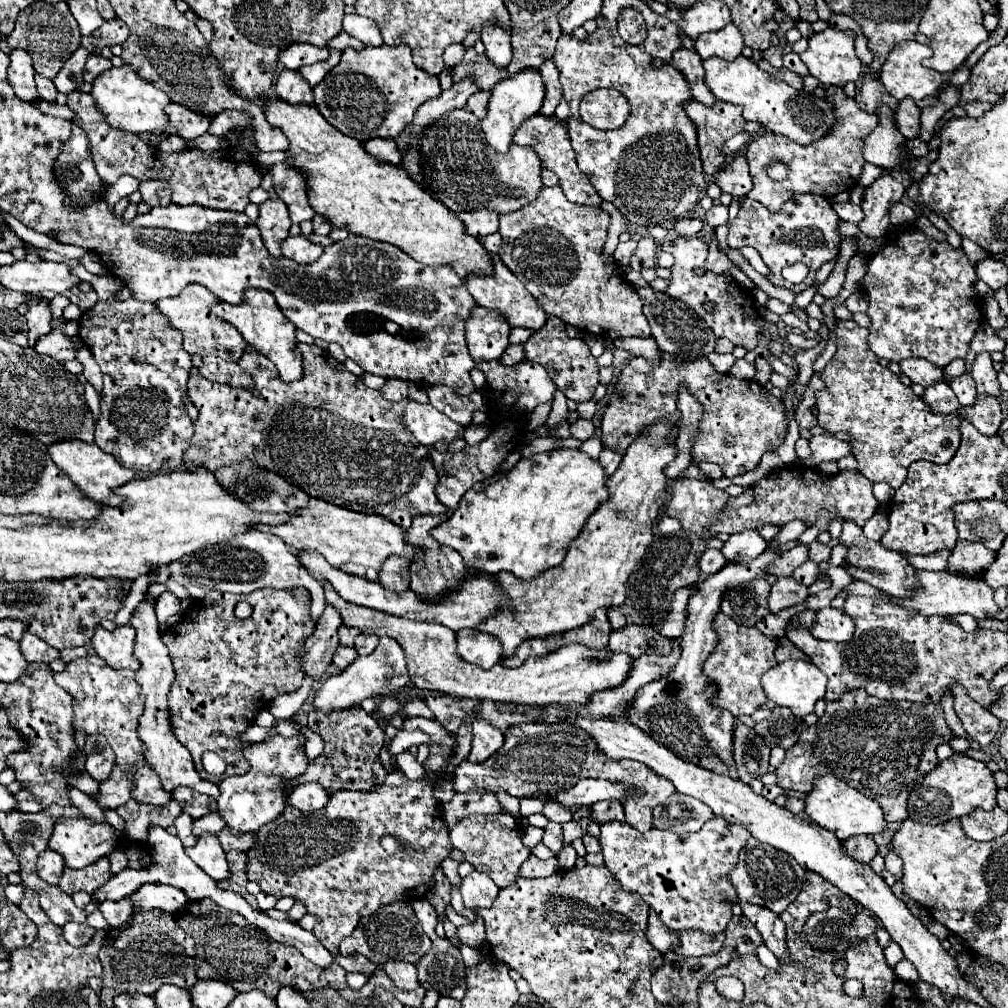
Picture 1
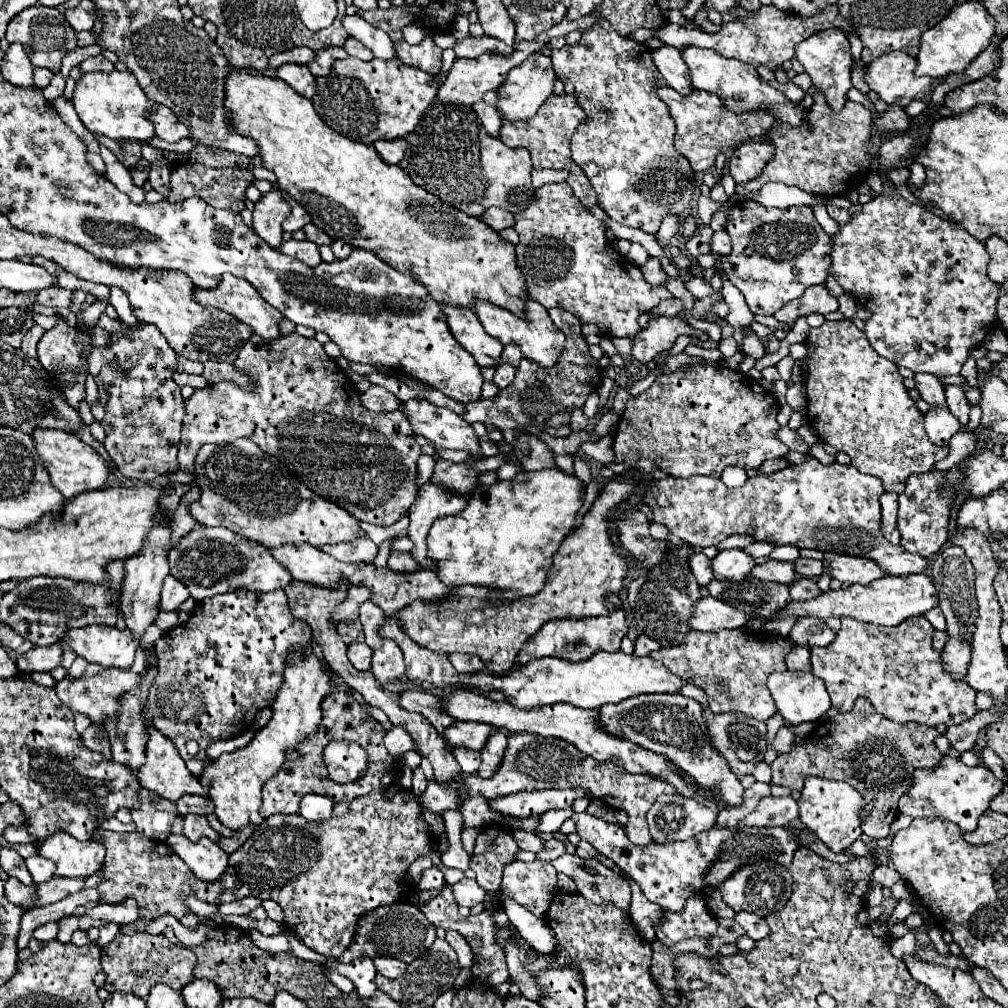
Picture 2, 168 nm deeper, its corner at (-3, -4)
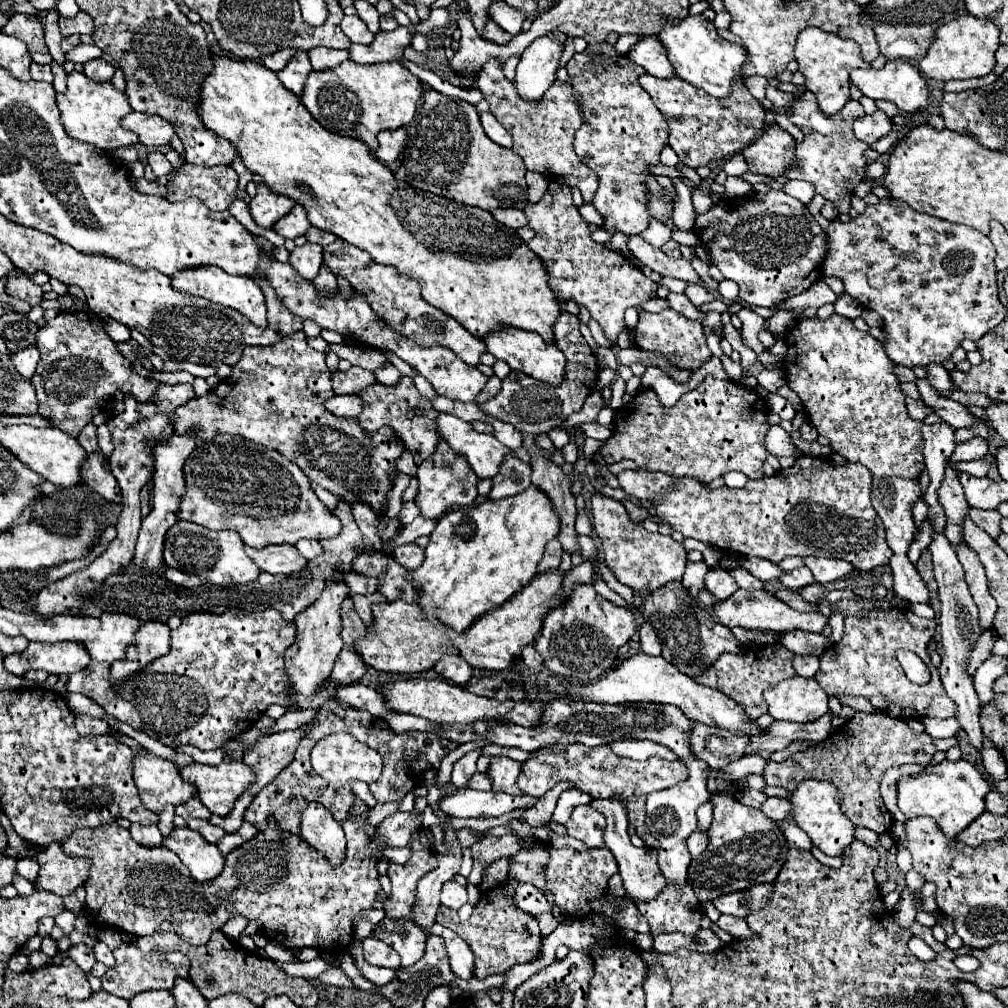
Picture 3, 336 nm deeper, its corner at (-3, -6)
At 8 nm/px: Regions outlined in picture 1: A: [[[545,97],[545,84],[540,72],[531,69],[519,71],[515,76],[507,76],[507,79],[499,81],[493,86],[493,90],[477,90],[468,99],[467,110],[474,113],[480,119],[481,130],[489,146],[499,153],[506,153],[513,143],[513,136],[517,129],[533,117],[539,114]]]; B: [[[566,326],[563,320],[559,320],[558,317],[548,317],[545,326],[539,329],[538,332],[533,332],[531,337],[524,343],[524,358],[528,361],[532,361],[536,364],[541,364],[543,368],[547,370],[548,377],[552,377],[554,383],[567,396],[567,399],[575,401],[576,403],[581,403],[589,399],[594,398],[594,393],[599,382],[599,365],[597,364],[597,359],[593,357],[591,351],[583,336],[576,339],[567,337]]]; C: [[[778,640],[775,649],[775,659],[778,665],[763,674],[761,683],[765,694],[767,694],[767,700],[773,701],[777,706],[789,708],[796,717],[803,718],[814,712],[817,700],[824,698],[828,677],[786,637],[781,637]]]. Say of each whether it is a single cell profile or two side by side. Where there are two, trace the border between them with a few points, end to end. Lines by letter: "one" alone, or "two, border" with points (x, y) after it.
A: two, border (490, 92), (486, 112), (480, 119)
B: one
C: two, border (807, 660), (796, 658), (782, 660), (778, 663)

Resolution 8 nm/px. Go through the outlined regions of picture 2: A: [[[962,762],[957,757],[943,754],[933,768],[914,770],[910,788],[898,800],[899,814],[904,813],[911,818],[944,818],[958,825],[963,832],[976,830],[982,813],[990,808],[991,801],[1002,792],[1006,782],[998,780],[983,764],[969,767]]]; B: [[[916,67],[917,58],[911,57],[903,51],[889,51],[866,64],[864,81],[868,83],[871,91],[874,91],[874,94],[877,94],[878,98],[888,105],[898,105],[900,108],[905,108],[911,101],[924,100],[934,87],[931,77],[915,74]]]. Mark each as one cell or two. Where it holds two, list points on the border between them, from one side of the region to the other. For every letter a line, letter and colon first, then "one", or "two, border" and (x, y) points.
A: one
B: one

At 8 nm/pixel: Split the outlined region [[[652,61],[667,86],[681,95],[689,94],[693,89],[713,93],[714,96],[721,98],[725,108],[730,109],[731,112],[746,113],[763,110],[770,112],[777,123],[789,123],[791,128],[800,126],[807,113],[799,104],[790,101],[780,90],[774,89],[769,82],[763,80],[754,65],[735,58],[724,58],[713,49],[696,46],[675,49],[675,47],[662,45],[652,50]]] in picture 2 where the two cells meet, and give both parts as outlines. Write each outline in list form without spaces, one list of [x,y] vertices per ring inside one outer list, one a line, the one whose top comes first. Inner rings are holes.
[[[662,45],[662,47],[652,50],[652,61],[667,86],[672,87],[681,95],[692,92],[688,67],[682,59],[681,49]]]
[[[687,46],[681,49],[681,52],[682,59],[688,67],[692,88],[718,96],[725,104],[725,108],[730,109],[731,112],[746,113],[763,110],[770,112],[777,123],[789,123],[791,128],[797,128],[804,120],[807,111],[783,96],[780,90],[771,87],[751,63],[735,58],[724,58],[710,48]]]

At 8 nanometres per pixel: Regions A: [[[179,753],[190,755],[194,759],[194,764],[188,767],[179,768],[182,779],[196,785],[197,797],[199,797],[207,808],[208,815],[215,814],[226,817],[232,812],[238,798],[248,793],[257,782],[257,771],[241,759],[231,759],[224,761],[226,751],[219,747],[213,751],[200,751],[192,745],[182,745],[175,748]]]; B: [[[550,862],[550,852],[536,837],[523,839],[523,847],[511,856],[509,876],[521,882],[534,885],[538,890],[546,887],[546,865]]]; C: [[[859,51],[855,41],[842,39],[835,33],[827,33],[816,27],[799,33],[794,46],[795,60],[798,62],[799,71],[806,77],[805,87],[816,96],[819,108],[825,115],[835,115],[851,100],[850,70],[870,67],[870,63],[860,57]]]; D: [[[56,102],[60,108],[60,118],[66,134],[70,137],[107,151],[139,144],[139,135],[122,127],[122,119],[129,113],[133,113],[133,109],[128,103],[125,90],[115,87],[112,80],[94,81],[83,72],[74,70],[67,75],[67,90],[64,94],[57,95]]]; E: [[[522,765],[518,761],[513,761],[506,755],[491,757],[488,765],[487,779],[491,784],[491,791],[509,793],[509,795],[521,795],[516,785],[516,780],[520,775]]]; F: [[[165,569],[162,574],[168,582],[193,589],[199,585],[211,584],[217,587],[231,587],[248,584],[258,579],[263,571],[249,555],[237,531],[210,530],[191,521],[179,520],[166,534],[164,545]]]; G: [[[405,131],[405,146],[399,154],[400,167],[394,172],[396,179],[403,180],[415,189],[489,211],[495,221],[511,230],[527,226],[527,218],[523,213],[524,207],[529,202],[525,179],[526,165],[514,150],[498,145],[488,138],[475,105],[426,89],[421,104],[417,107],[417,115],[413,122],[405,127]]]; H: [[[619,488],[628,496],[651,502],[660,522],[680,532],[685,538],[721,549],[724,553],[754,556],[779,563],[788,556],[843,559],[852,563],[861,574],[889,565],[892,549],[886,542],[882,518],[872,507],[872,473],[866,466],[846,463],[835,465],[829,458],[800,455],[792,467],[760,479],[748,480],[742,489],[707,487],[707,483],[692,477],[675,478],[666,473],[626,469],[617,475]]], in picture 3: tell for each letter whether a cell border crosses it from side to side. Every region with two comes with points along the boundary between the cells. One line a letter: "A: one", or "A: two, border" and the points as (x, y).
A: two, border (223, 761), (218, 764), (195, 763)
B: one
C: one
D: one
E: one
F: two, border (166, 567), (174, 567), (184, 572), (195, 574), (203, 582)
G: two, border (522, 210), (519, 208), (496, 207), (491, 212)
H: one

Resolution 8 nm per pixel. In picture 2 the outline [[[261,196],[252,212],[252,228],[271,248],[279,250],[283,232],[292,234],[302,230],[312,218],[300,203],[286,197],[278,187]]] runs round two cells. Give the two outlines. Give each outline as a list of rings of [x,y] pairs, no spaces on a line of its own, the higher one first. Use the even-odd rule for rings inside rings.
[[[278,187],[261,196],[252,212],[252,228],[271,248],[279,250],[283,242],[282,225],[290,215],[291,206]]]
[[[287,197],[287,201],[289,201],[289,205],[291,206],[291,212],[290,215],[286,217],[286,220],[284,220],[282,229],[283,232],[292,234],[295,231],[298,231],[298,229],[302,230],[305,225],[311,223],[312,218],[310,214],[308,214],[308,211],[306,211],[300,203],[297,203],[295,199]]]

